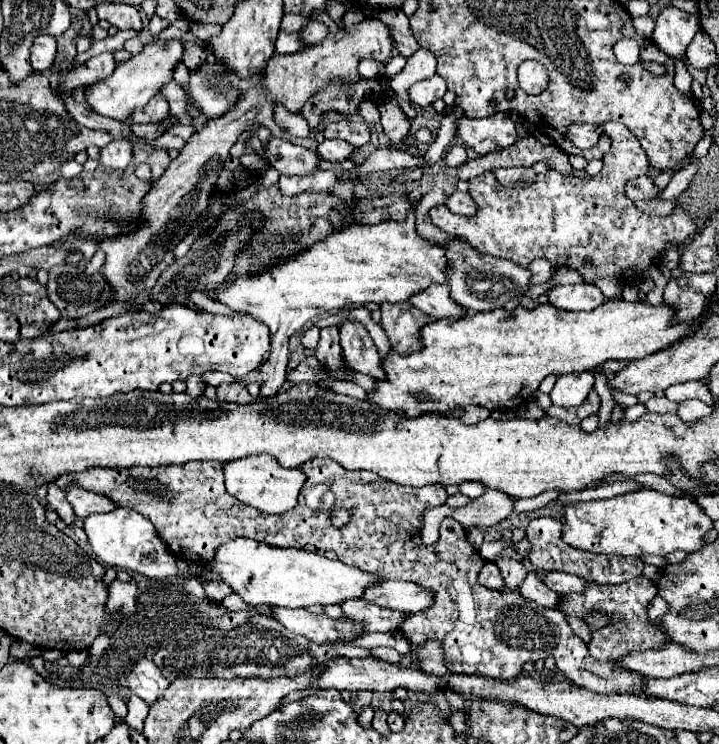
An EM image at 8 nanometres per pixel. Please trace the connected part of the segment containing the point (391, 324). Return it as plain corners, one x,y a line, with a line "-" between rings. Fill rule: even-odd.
410,302
404,304
382,304
382,328
394,350
400,354
410,354
420,350
418,332
430,322
426,314
414,308

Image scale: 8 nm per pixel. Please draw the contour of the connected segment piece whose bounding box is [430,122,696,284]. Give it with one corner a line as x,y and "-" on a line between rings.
610,122
608,130
604,130
604,134
608,134
612,138
612,146
610,146
610,152
604,156
604,168
596,176
576,178
576,176
566,176
566,174
550,168
546,174
538,174
536,182
532,182
532,186
508,190
506,186
500,186
496,182
494,172
490,170
490,172
484,172
470,180
468,194
472,196
472,200
478,206
474,216
470,216
470,218
458,216
458,214
452,214
446,206
434,206
434,208
430,208
430,218
440,230
454,234
458,238
464,238
478,252
506,258
520,266
528,266
532,260
544,258
554,266
554,270
572,268
572,270
580,272
584,282
588,282
588,284
594,284
598,278
608,278
608,276
620,278
622,274
628,274
626,280
636,280
650,266
656,266
660,262
662,252
670,244
682,246
686,242
686,238
692,240
692,236
696,234
696,224
690,218
690,214
680,206
676,206
674,212
666,218
648,216
648,214
640,212
634,206
634,202
624,194
624,188
632,178
638,178
650,170
648,156
644,154
644,148
640,146
638,138
632,136
632,132
628,128
624,128
622,124

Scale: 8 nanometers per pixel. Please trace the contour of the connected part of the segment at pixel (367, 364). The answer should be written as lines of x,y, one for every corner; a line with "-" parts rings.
344,322
340,326
340,346
350,368
378,380
384,378
384,372
380,368
380,354
364,324

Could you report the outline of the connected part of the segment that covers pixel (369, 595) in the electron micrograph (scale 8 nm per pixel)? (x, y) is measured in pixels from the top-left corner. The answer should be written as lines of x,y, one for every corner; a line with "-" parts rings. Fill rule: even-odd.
378,580
376,586
370,586
368,592
364,592
360,598
366,602
376,602
376,606
400,610
404,614
424,610
432,604
430,590
400,580

